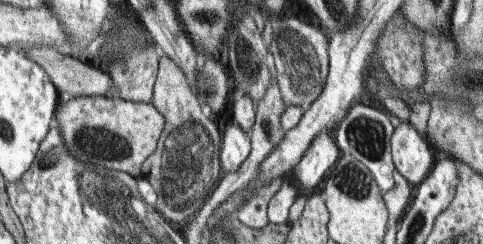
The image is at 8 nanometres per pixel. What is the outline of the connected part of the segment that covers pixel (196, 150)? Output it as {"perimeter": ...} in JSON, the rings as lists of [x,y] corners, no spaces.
{"perimeter":[[[160,54],[151,102],[164,117],[166,124],[162,137],[157,142],[157,149],[141,166],[141,176],[157,192],[158,198],[154,206],[156,210],[166,221],[180,226],[189,222],[201,209],[200,206],[217,187],[223,173],[219,159],[222,141],[217,120],[207,120],[198,99],[182,69],[168,55]]]}

